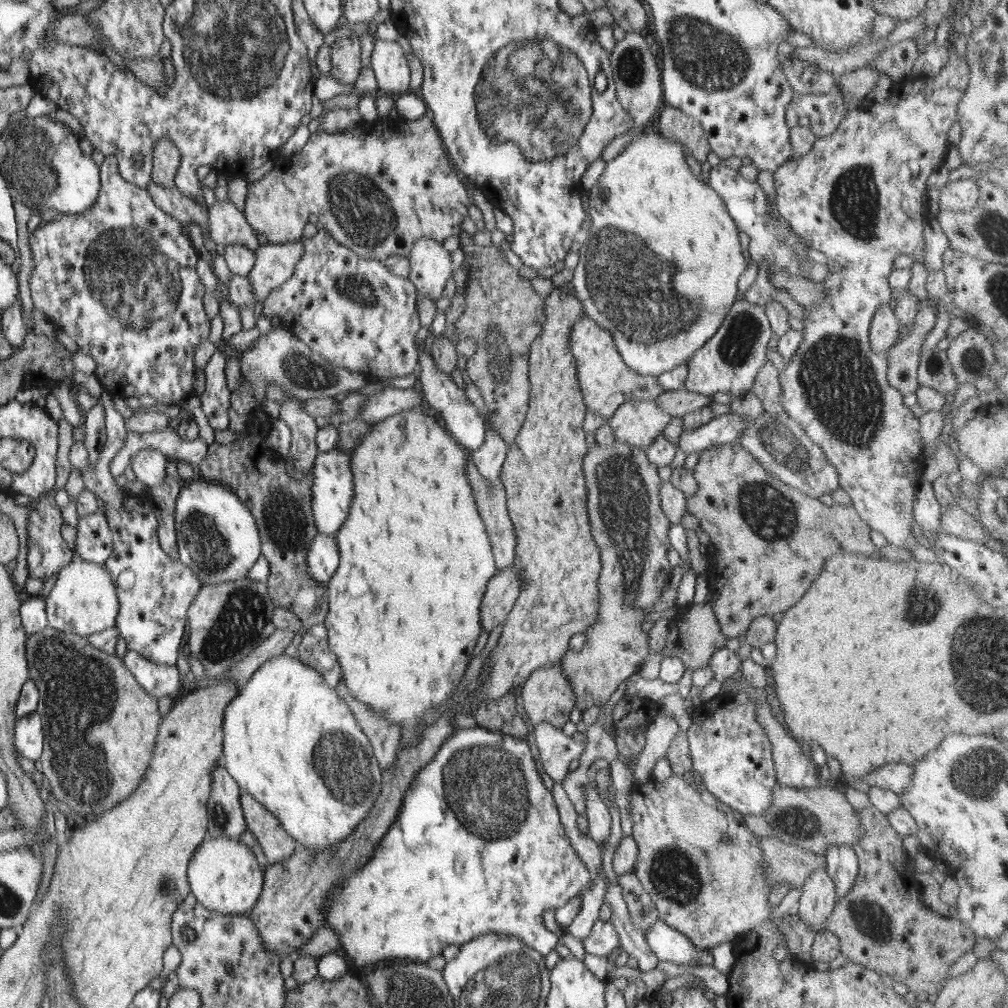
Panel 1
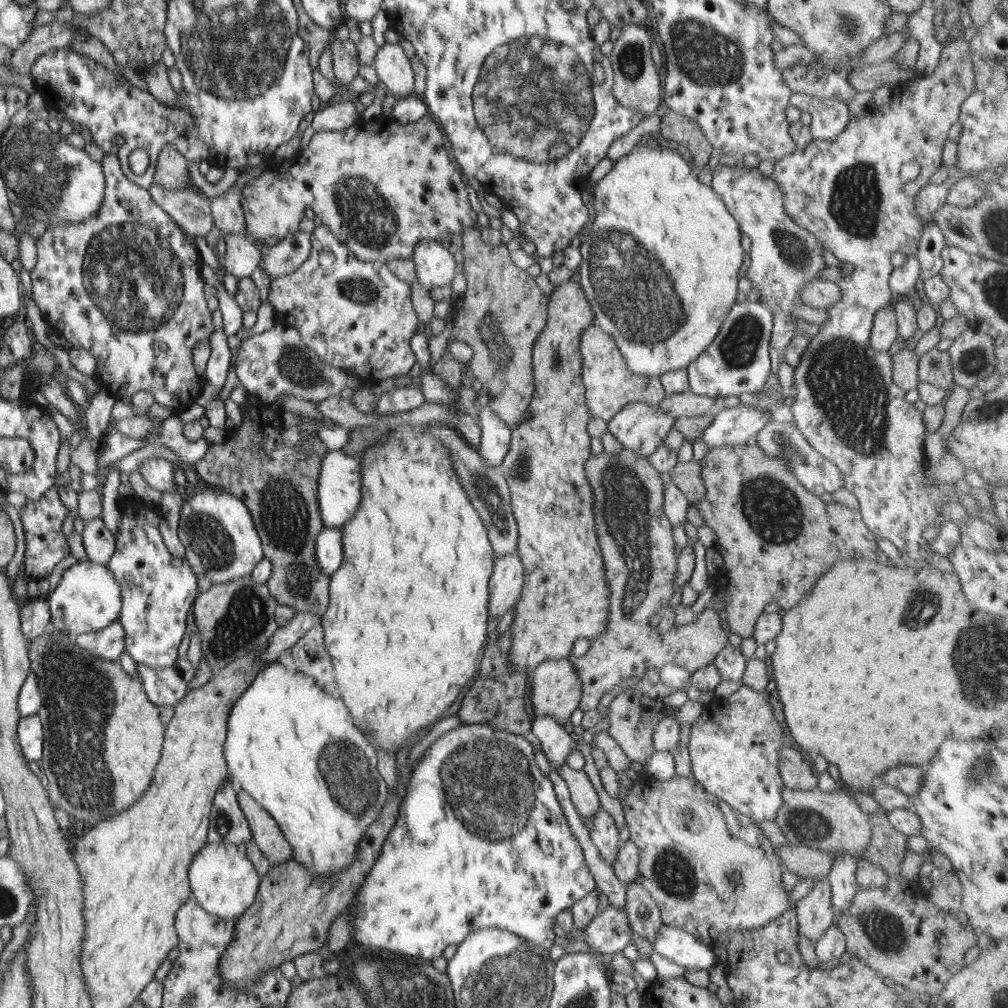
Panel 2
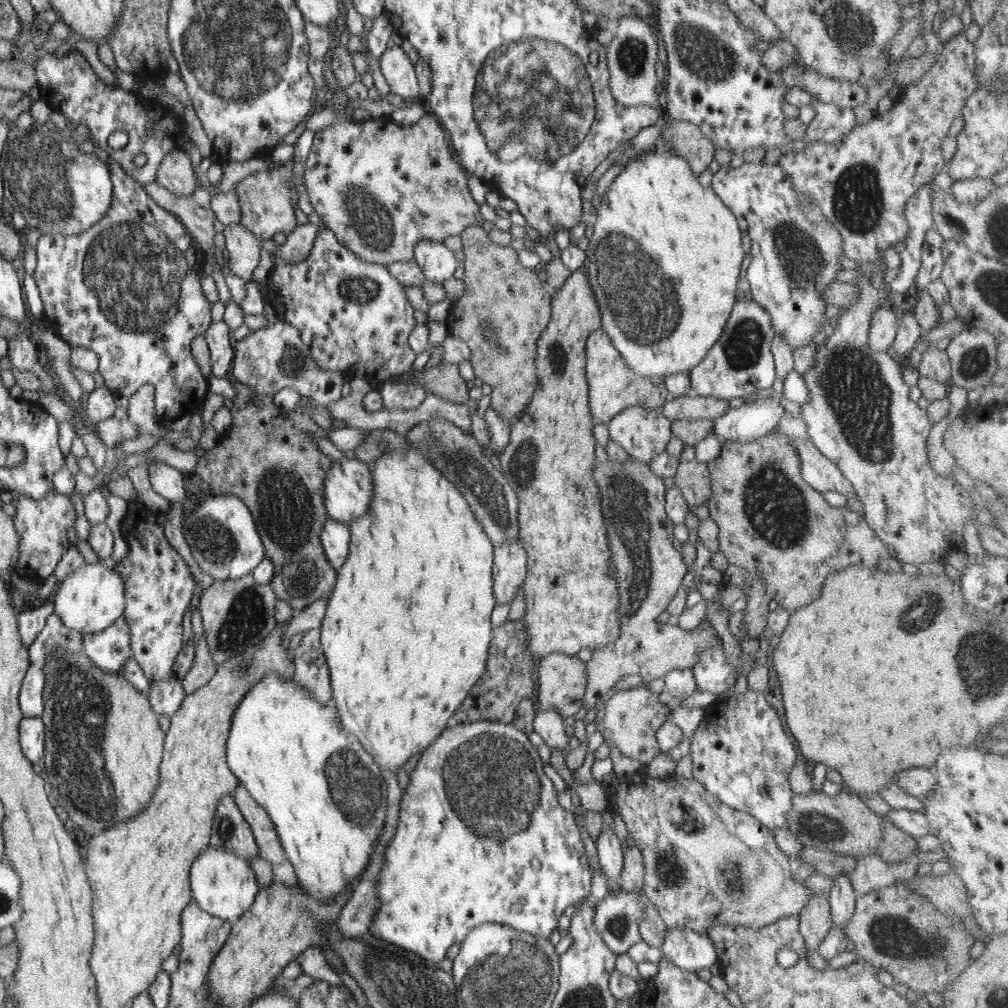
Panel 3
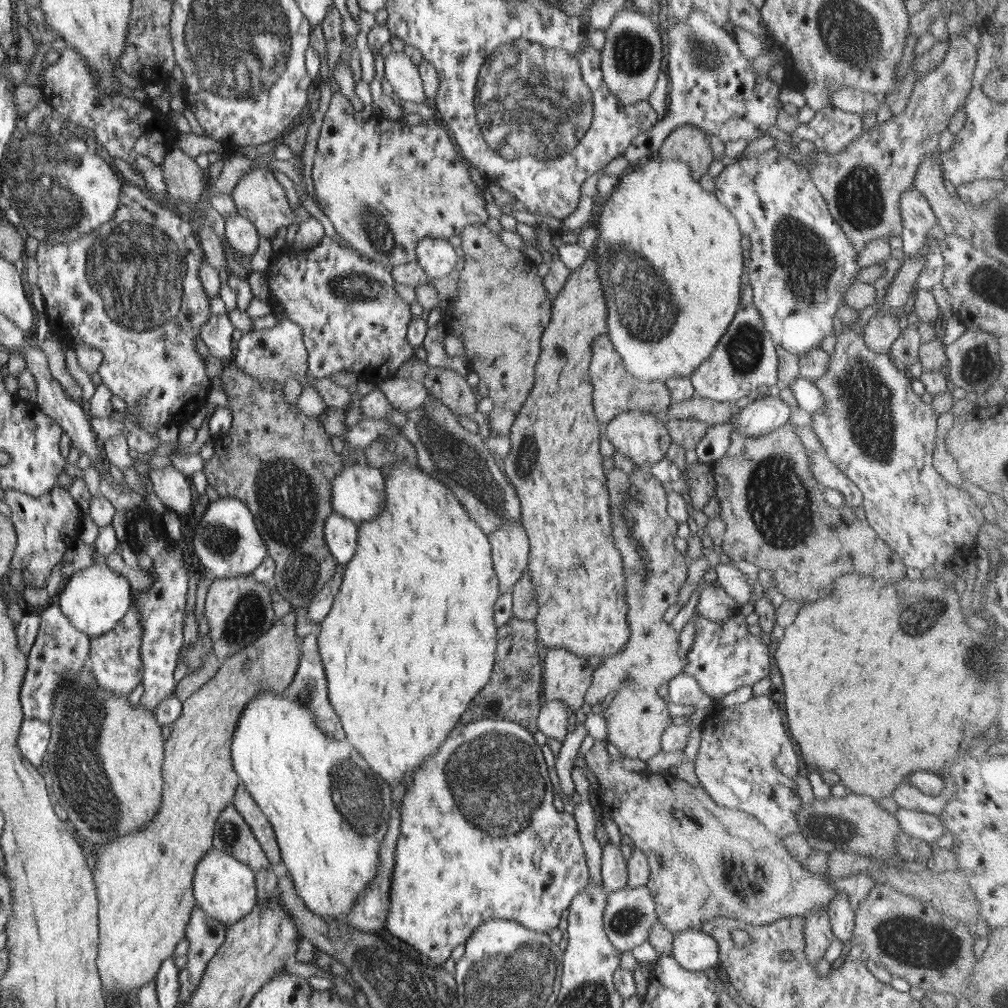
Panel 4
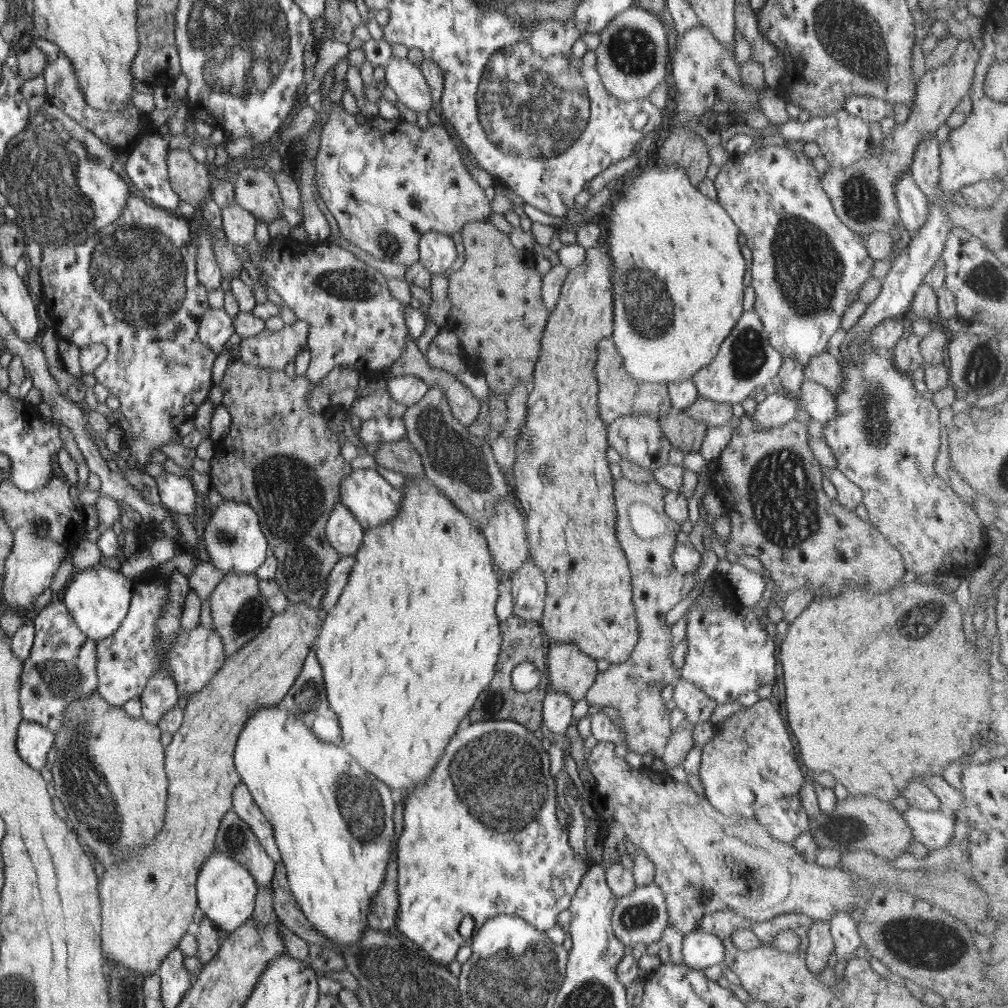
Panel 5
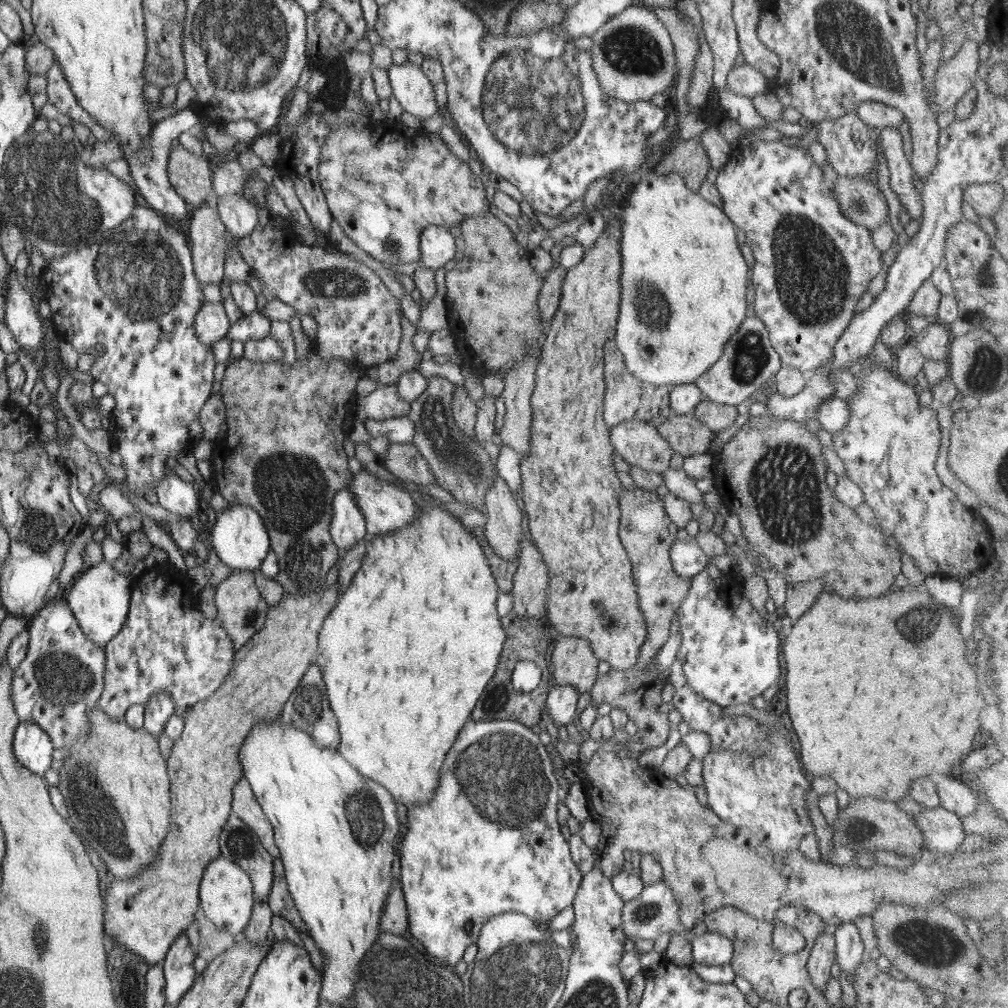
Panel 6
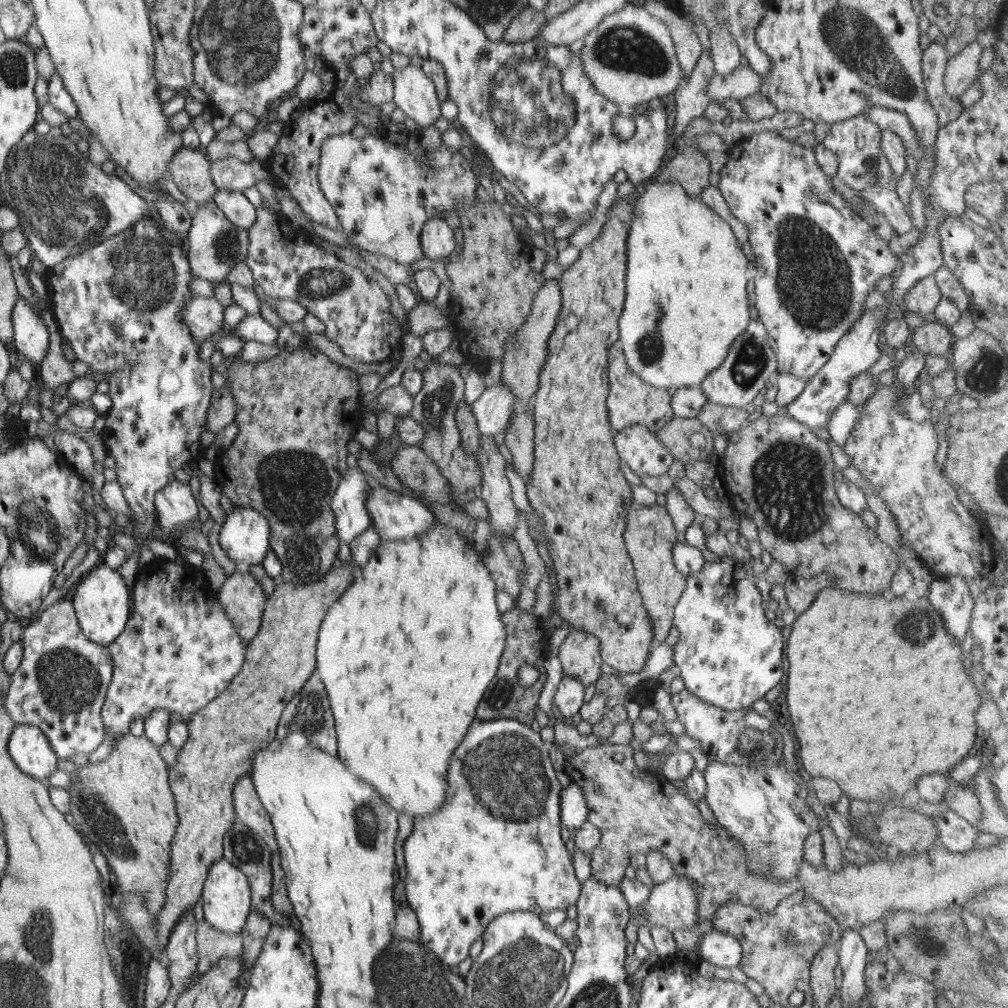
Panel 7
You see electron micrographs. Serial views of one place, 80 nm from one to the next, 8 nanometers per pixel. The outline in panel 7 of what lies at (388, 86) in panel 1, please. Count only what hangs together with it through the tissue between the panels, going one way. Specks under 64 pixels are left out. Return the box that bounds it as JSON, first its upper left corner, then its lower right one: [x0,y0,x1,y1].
[392,65,441,128]

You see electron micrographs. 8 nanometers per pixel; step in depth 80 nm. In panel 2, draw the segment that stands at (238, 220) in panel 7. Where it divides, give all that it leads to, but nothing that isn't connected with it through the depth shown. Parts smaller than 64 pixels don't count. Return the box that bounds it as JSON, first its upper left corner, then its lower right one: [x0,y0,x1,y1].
[225,234,261,278]

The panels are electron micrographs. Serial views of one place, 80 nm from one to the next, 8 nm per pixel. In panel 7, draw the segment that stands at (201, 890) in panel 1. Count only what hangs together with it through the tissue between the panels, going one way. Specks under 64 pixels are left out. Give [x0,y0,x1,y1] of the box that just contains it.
[201,858,251,933]

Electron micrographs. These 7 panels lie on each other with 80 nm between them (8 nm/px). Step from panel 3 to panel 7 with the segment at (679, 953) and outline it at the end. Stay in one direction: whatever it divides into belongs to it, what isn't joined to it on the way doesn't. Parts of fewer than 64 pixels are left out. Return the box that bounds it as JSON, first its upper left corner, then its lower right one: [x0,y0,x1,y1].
[698,930,743,968]

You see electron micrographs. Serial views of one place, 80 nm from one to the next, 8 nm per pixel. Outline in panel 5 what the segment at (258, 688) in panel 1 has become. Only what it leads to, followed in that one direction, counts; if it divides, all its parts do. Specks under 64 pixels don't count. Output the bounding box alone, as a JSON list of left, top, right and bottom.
[234,706,394,946]

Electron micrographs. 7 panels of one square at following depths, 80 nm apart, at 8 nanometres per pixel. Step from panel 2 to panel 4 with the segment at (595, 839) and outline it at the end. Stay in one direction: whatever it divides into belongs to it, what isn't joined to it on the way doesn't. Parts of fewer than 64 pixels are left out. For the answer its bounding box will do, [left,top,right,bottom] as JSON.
[601,841,628,892]

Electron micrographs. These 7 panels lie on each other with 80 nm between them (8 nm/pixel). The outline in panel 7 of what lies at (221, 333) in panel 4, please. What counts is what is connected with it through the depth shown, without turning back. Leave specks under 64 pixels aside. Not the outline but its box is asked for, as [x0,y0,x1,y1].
[182,295,226,340]

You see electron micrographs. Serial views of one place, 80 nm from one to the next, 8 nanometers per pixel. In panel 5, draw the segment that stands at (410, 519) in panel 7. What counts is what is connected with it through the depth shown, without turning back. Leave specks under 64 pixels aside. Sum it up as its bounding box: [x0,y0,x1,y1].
[338,468,403,529]

